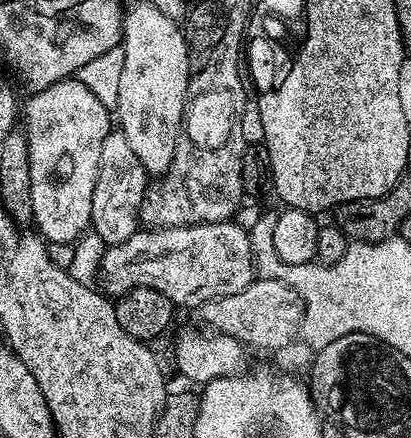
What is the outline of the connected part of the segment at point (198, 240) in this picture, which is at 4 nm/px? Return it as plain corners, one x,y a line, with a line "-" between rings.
227,220
224,222
204,222
193,226
164,226
161,228
139,228
132,236
128,236
128,240
124,240
118,246
107,246
102,254
100,263
100,282
104,287
105,293
110,296
121,296
127,294
133,286
143,286
144,288
156,288
156,292
164,292
168,296
168,300
174,302
175,307
193,306
198,308
202,303
214,301
217,298
230,296
232,293
240,292
244,288
248,288
250,282
256,278
256,267
254,264
254,249
250,247
250,236
247,227
244,225
237,226
237,221

